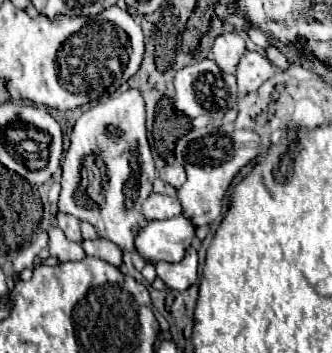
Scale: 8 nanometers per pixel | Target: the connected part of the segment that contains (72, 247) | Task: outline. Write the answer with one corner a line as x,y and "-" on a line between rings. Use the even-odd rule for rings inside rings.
59,227
49,229
49,253
51,257
57,257
59,261
81,261
85,257
85,251
79,243
69,241

